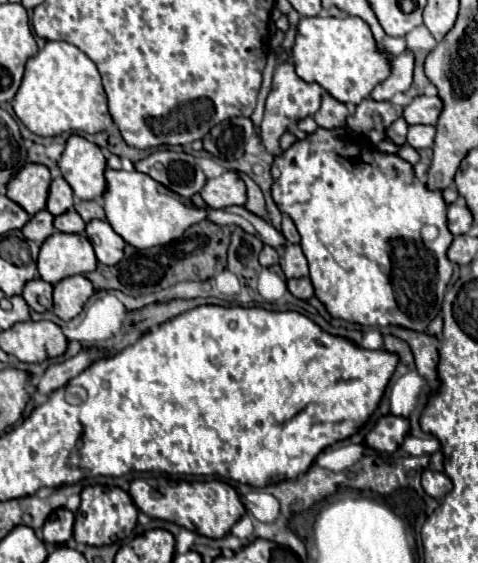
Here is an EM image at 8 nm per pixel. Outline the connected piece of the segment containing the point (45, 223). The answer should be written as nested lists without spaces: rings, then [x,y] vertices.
[[[45,210],[45,212],[39,212],[37,216],[33,216],[29,220],[29,224],[25,224],[25,228],[21,230],[23,236],[27,240],[33,240],[37,244],[43,244],[53,232],[55,232],[55,226],[53,226],[53,216]]]

